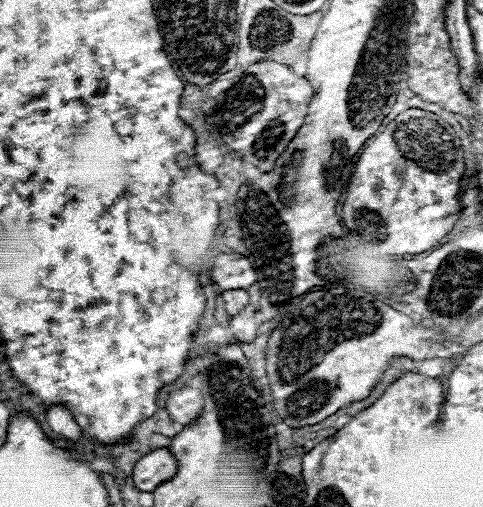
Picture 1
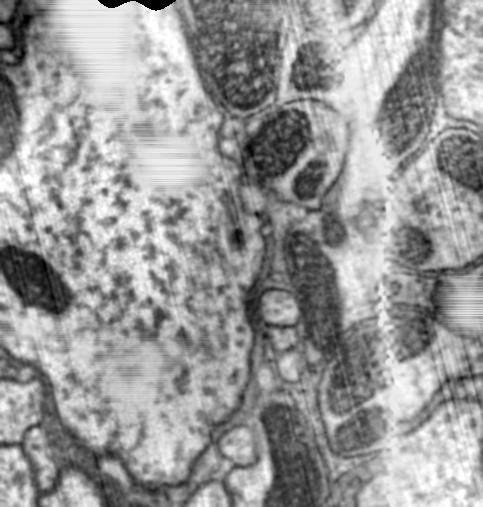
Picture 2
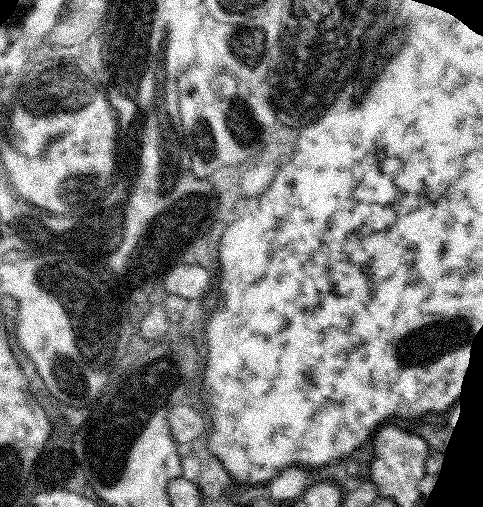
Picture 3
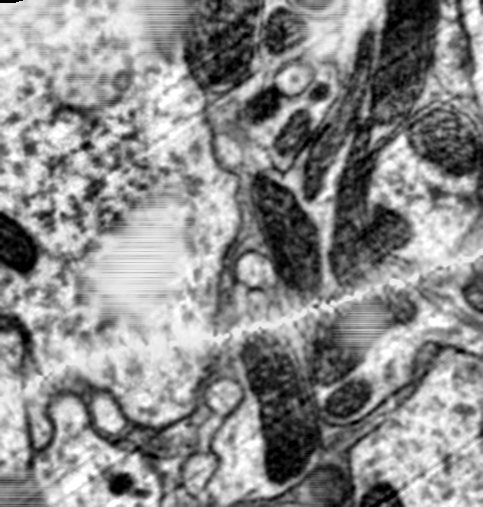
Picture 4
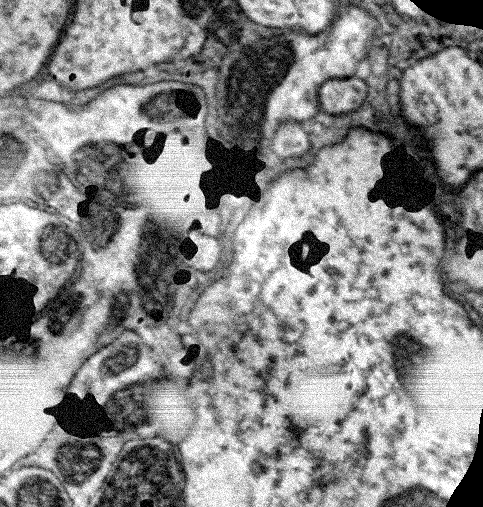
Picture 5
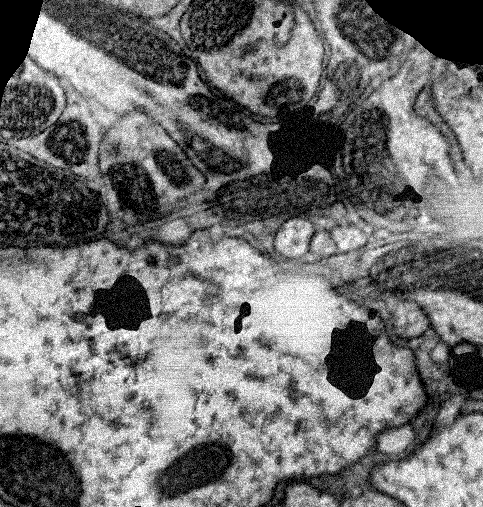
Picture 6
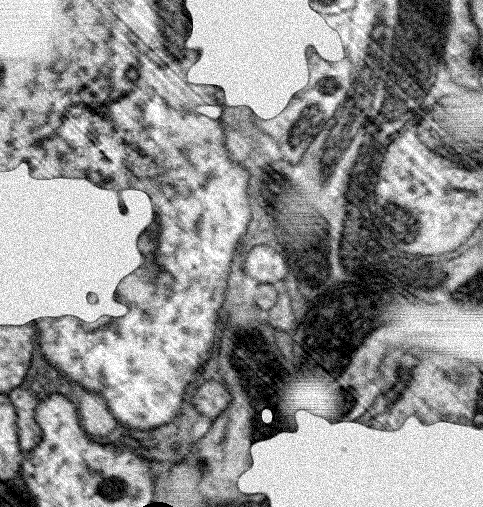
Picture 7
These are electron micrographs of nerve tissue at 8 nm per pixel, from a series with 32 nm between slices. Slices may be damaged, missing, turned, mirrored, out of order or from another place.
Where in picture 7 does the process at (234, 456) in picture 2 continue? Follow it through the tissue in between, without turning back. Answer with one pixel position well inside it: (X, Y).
(211, 399)

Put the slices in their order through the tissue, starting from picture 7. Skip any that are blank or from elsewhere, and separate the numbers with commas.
7, 4, 3, 6, 1, 5, 2

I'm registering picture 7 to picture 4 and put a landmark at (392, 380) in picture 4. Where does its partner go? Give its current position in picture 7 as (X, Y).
(382, 384)

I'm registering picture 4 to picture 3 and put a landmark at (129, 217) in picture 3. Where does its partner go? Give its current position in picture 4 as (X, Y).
(333, 234)

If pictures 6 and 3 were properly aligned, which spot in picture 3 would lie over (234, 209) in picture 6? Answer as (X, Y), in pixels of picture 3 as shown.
(200, 217)

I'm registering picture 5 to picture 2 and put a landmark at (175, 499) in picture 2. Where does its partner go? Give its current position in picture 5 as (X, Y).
(368, 112)

